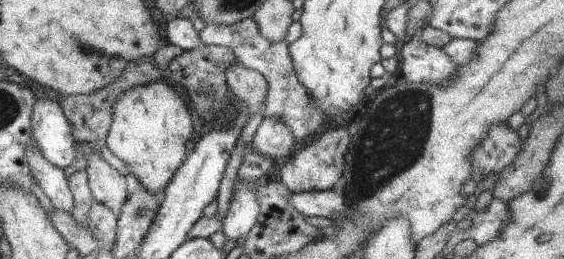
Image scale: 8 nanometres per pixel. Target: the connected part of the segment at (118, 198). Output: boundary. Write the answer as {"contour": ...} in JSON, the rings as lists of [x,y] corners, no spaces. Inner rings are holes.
{"contour":[[[88,143],[80,146],[81,155],[88,162],[86,172],[92,197],[108,207],[116,216],[122,213],[122,205],[128,199],[128,183],[125,176],[119,174],[106,163],[98,153],[89,153]]]}

